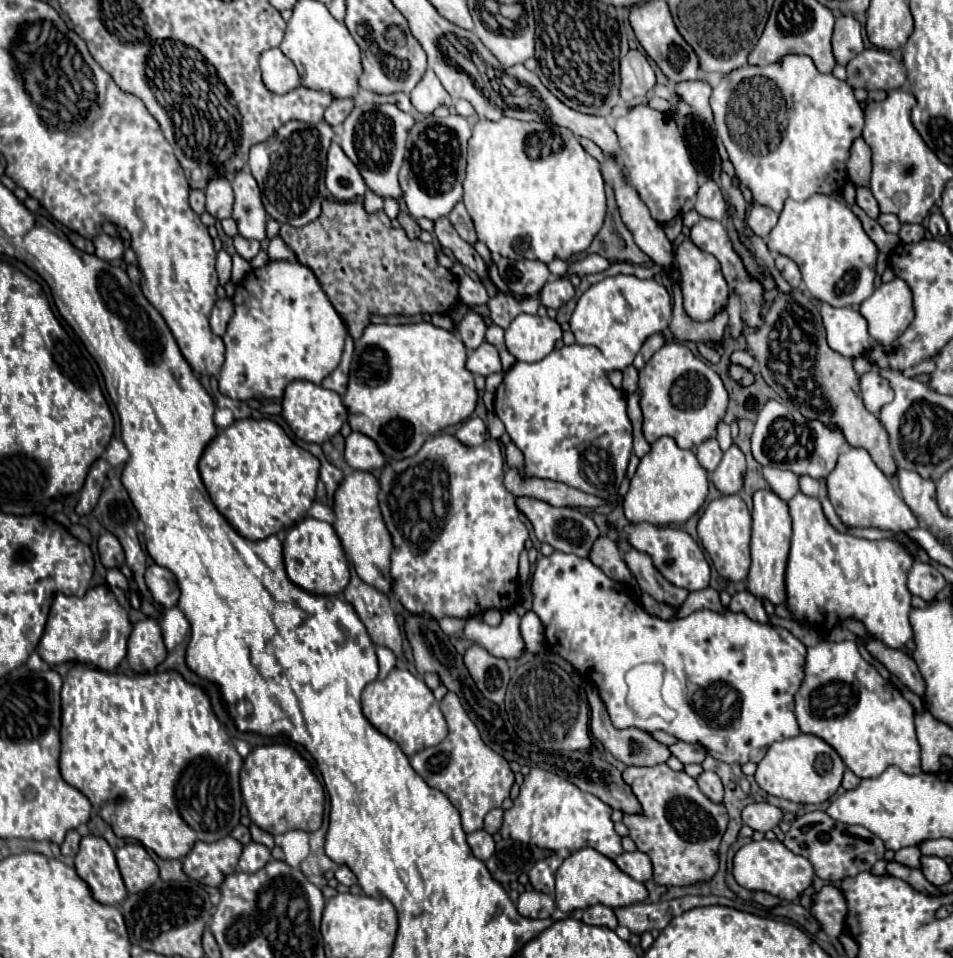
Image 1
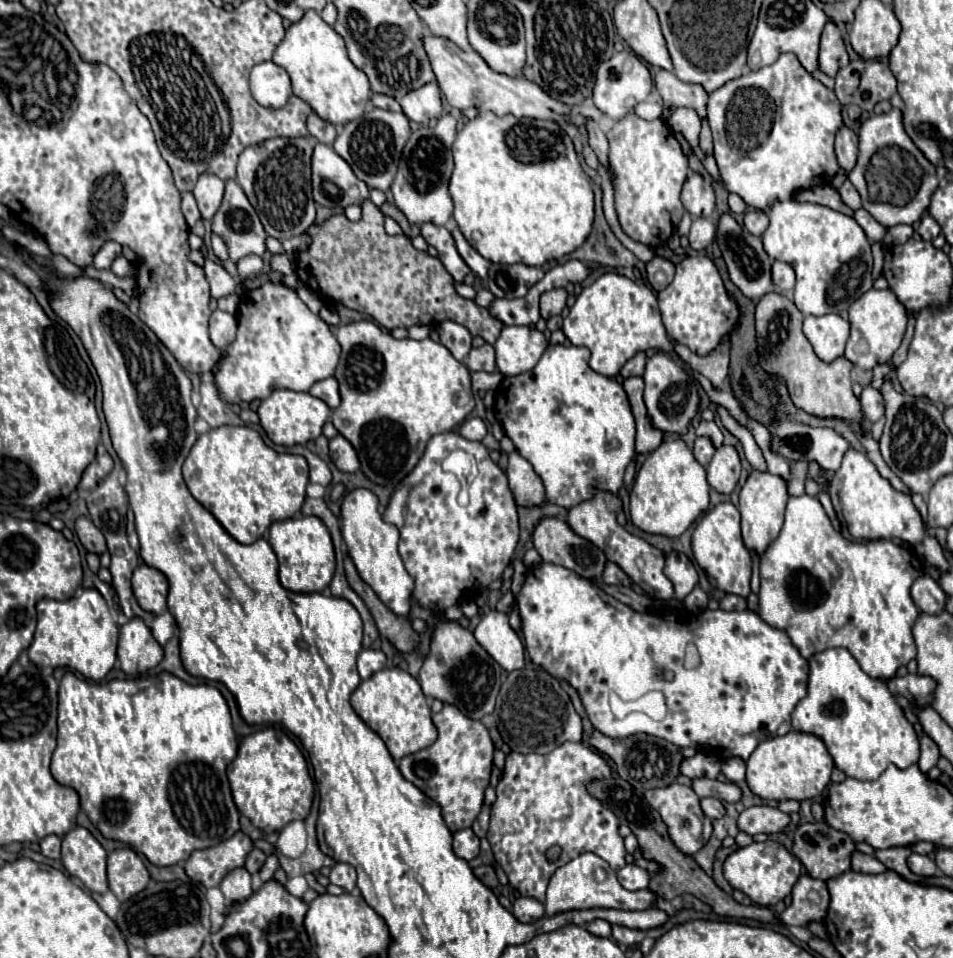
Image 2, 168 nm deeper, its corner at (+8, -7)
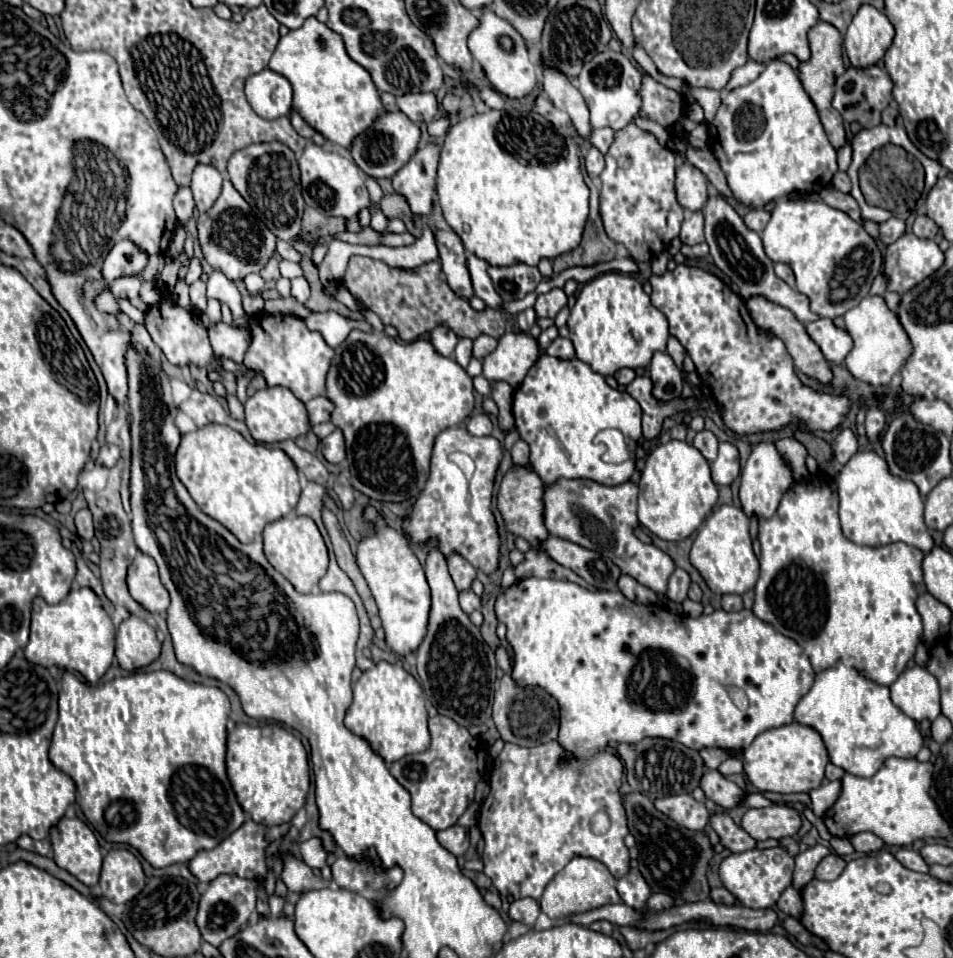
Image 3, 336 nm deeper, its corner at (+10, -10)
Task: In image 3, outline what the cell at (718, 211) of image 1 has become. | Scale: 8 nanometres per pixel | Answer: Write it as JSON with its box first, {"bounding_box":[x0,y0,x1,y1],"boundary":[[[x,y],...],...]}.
{"bounding_box":[675,162,707,212],"boundary":[[[685,162],[677,168],[675,190],[677,190],[677,202],[683,208],[687,208],[691,212],[699,212],[705,208],[705,204],[707,204],[707,178],[693,164]]]}

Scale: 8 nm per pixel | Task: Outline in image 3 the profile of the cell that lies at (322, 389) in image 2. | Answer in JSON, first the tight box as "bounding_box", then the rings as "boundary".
{"bounding_box":[307,396,335,424],"boundary":[[[317,396],[313,400],[309,400],[307,404],[307,412],[309,412],[309,420],[311,424],[319,424],[319,422],[327,422],[331,420],[331,412],[335,408],[335,404],[327,398],[327,396]]]}

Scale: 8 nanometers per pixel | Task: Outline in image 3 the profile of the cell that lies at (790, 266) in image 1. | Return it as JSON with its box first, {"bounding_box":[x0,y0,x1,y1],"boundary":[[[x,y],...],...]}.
{"bounding_box":[775,264,795,288],"boundary":[[[775,264],[775,274],[785,280],[791,288],[795,288],[795,276],[793,276],[793,270],[787,266],[787,264]]]}

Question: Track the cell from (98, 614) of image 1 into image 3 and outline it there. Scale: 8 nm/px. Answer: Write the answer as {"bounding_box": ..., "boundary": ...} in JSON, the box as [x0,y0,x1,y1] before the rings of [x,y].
{"bounding_box":[25,588,115,684],"boundary":[[[91,588],[71,590],[59,604],[47,604],[43,598],[33,600],[29,644],[25,658],[39,666],[59,666],[69,672],[79,672],[87,682],[95,684],[113,662],[115,628],[101,606],[101,600]]]}

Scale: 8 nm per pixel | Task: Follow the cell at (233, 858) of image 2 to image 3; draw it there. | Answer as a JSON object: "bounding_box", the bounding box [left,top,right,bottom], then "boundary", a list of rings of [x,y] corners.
{"bounding_box":[189,818,267,882],"boundary":[[[247,818],[245,824],[239,830],[235,830],[229,838],[225,838],[219,846],[215,846],[213,850],[199,850],[189,862],[189,870],[199,882],[211,882],[221,874],[235,874],[235,876],[253,880],[267,874],[265,848],[267,848],[265,826],[255,824],[251,818]]]}

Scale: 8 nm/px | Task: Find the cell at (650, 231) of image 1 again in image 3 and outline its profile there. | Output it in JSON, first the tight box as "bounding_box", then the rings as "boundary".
{"bounding_box":[543,68,593,138],"boundary":[[[543,68],[543,74],[545,74],[543,88],[545,88],[545,94],[553,100],[553,106],[559,110],[565,110],[571,116],[577,132],[583,138],[589,138],[593,128],[589,122],[587,104],[581,98],[579,90],[573,86],[573,82],[565,82],[565,78],[561,78],[561,74],[557,74],[557,70]]]}

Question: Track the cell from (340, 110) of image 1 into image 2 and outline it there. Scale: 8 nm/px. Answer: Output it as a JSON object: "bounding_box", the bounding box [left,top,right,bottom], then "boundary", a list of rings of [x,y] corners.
{"bounding_box":[307,113,337,145],"boundary":[[[311,113],[311,115],[307,117],[307,131],[309,131],[311,137],[315,137],[317,141],[327,143],[327,145],[333,145],[335,137],[337,137],[335,127],[333,127],[331,123],[323,121],[321,117],[317,117],[315,113]]]}

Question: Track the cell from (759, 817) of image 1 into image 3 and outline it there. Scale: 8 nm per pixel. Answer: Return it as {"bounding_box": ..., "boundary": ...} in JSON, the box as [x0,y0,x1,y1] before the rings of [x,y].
{"bounding_box":[741,806,801,840],"boundary":[[[769,806],[769,808],[749,808],[743,814],[741,828],[753,840],[767,840],[767,838],[783,838],[793,836],[801,826],[801,816],[795,808],[789,806]]]}

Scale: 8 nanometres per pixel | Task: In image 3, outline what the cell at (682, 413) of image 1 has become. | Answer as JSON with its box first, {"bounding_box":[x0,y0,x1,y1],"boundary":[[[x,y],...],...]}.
{"bounding_box":[649,352,683,402],"boundary":[[[667,352],[653,354],[649,376],[653,382],[653,398],[657,402],[671,402],[683,396],[683,376]]]}

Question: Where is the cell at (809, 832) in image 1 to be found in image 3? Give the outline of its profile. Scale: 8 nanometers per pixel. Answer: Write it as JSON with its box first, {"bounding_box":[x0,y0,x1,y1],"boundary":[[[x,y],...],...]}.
{"bounding_box":[815,854,845,880],"boundary":[[[831,854],[831,856],[827,856],[827,858],[823,858],[819,862],[819,866],[815,870],[815,878],[817,880],[833,880],[833,878],[837,878],[843,872],[843,868],[845,868],[843,858]]]}

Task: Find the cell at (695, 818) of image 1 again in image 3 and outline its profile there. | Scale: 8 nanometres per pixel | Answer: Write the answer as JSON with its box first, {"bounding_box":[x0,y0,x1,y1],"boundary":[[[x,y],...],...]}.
{"bounding_box":[655,794,709,830],"boundary":[[[691,794],[659,798],[655,800],[655,806],[657,810],[661,810],[665,816],[669,816],[687,830],[703,830],[709,822],[707,808],[701,802],[697,802]]]}

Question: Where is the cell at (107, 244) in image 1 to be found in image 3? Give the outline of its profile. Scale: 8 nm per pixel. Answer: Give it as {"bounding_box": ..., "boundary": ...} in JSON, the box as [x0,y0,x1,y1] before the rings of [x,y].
{"bounding_box":[103,242,147,282],"boundary":[[[117,242],[111,252],[107,254],[103,262],[103,278],[107,282],[119,278],[119,276],[129,276],[129,274],[139,274],[147,264],[147,254],[141,254],[131,242]]]}

